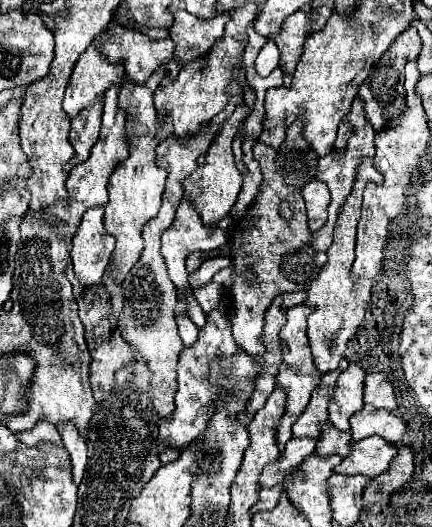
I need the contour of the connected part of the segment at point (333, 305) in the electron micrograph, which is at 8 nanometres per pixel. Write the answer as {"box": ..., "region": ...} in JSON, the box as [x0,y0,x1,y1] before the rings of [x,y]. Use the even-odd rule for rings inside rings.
{"box":[307,159,381,371],"region":[[[363,159],[359,163],[359,175],[355,177],[355,187],[351,189],[351,195],[347,197],[347,203],[343,203],[343,209],[339,209],[339,219],[335,225],[335,235],[333,243],[327,249],[327,263],[323,265],[323,271],[313,279],[307,295],[307,303],[313,305],[313,313],[309,315],[309,341],[311,341],[311,351],[315,357],[315,365],[321,371],[335,369],[337,361],[345,357],[347,343],[353,339],[355,331],[363,323],[363,315],[367,309],[367,299],[371,297],[371,283],[367,279],[361,279],[355,283],[351,279],[351,265],[355,259],[355,231],[357,223],[361,217],[361,199],[363,199],[363,189],[369,181],[375,181],[375,177],[381,177],[381,173],[375,169],[373,159]]]}

